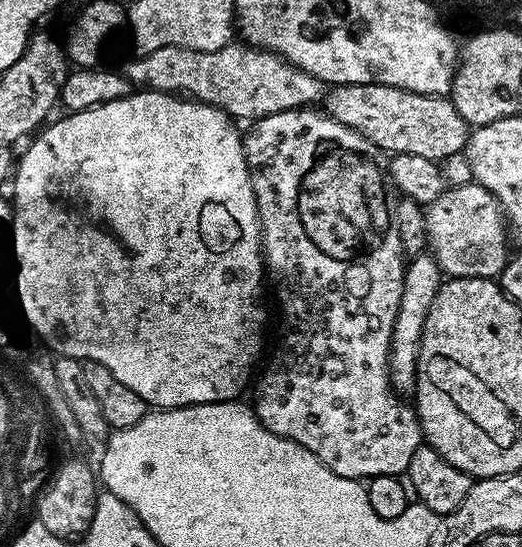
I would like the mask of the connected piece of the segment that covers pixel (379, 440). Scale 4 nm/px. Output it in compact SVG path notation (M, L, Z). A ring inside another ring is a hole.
M314 107L289 109L273 113L267 117L257 118L250 130L245 130L242 138L246 162L250 164L252 189L258 197L258 221L262 225L262 259L264 273L272 284L278 288L278 309L282 312L282 330L278 333L278 342L258 377L258 386L254 393L258 398L252 401L258 421L268 431L284 439L294 441L300 447L312 451L320 463L324 463L340 479L346 477L398 477L405 474L412 455L423 445L422 428L418 414L409 404L397 405L392 392L392 374L388 368L390 359L390 340L396 311L400 307L400 291L404 283L406 265L400 247L398 233L394 230L392 197L386 194L388 189L388 157L367 137L360 135L352 127L344 127L335 117ZM302 189L306 189L306 213L302 210Z

